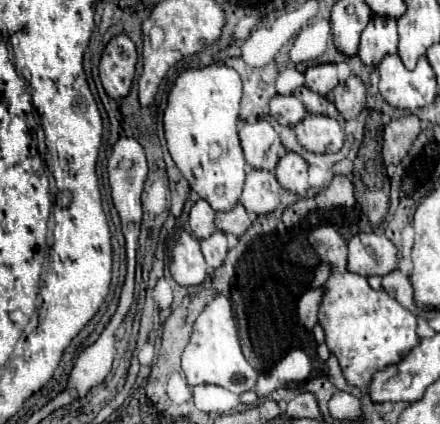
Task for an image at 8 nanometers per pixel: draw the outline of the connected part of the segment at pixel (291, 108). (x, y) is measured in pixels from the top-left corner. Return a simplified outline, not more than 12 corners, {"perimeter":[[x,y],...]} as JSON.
{"perimeter":[[276,95],[270,115],[284,127],[306,117],[296,95]]}

